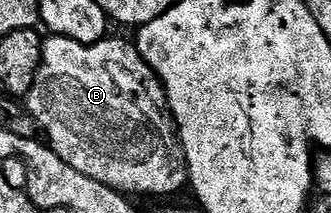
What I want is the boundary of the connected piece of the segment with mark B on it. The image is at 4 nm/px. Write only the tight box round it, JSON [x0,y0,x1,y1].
[24,36,187,196]

